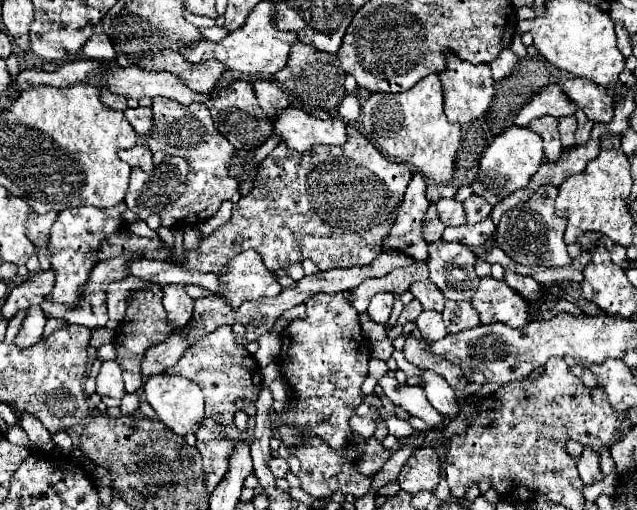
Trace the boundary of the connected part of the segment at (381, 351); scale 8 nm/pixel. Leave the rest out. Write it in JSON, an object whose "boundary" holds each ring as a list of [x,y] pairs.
{"boundary":[[[389,338],[373,344],[373,356],[375,356],[375,358],[387,360],[387,358],[391,358],[391,354],[393,354],[393,342],[391,342]]]}

